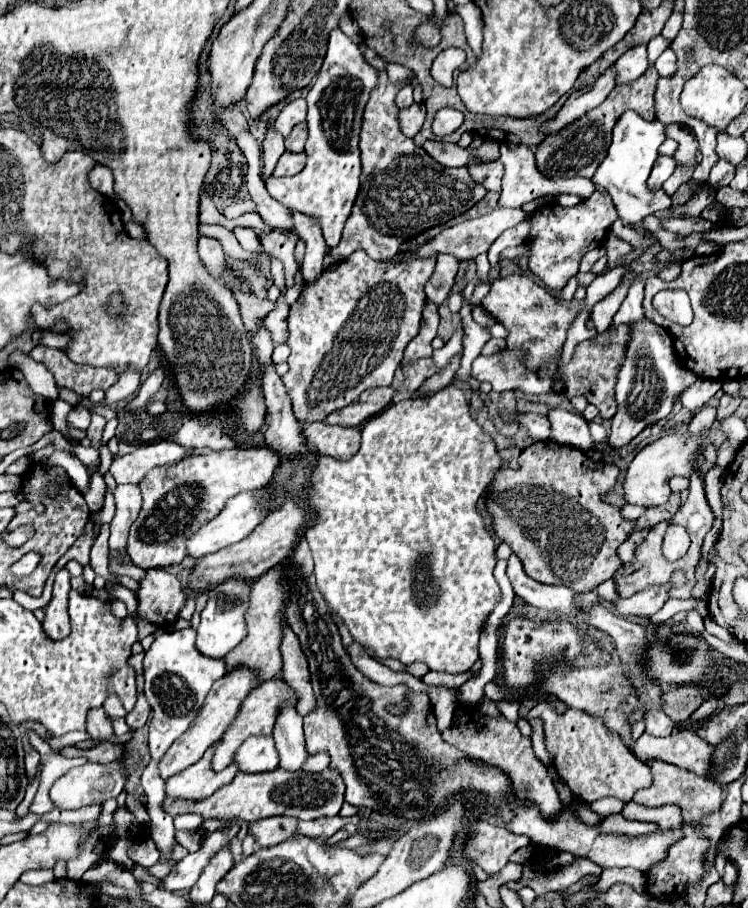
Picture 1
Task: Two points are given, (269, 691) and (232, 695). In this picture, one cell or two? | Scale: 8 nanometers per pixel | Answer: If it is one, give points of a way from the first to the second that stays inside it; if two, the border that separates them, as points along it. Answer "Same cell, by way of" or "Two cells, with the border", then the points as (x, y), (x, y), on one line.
Two cells, with the border (216, 744), (219, 743), (219, 739), (226, 733), (228, 726), (234, 721), (242, 702), (256, 686)

